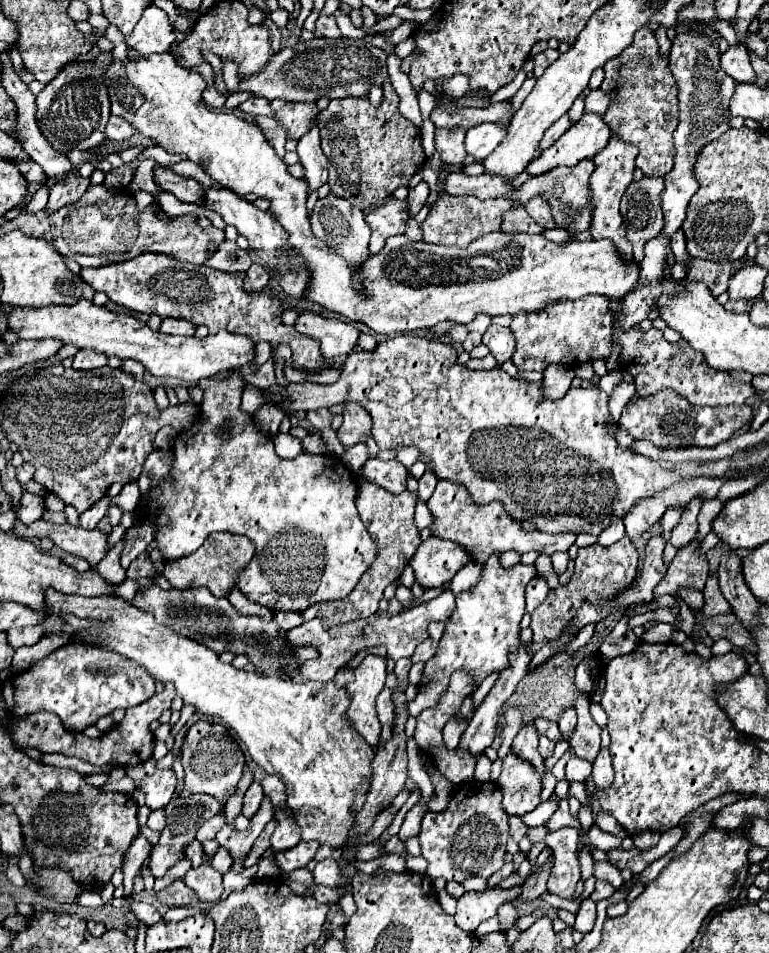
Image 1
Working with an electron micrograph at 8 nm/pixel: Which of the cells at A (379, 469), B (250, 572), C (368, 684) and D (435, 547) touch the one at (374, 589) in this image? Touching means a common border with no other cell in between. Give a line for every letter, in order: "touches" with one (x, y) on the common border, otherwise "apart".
A: touches (383, 487)
B: touches (367, 568)
C: apart
D: touches (414, 553)

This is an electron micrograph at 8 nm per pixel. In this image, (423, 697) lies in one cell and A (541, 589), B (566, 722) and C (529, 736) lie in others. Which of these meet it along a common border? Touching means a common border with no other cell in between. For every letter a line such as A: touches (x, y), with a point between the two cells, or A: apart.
A: touches (525, 592)
B: apart
C: apart

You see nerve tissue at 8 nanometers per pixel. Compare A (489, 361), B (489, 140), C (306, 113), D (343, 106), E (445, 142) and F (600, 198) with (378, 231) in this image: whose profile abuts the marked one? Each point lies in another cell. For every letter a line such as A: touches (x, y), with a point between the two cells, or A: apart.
A: apart
B: apart
C: apart
D: touches (378, 204)
E: apart
F: apart

